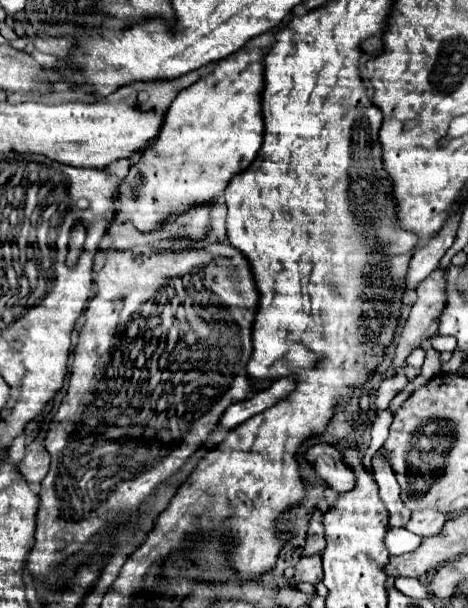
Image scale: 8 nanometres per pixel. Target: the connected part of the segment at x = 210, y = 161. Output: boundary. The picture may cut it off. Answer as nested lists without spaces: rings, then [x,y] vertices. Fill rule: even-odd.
[[[267,49],[233,53],[233,57],[221,61],[213,73],[183,89],[173,99],[171,107],[165,113],[159,135],[149,143],[141,159],[129,169],[125,189],[121,189],[117,197],[119,209],[113,215],[113,223],[131,221],[135,229],[141,233],[159,229],[169,217],[187,213],[195,207],[207,205],[209,201],[221,197],[233,175],[243,173],[253,163],[253,157],[259,153],[259,147],[263,143],[263,117],[259,95],[263,89],[265,53]]]

